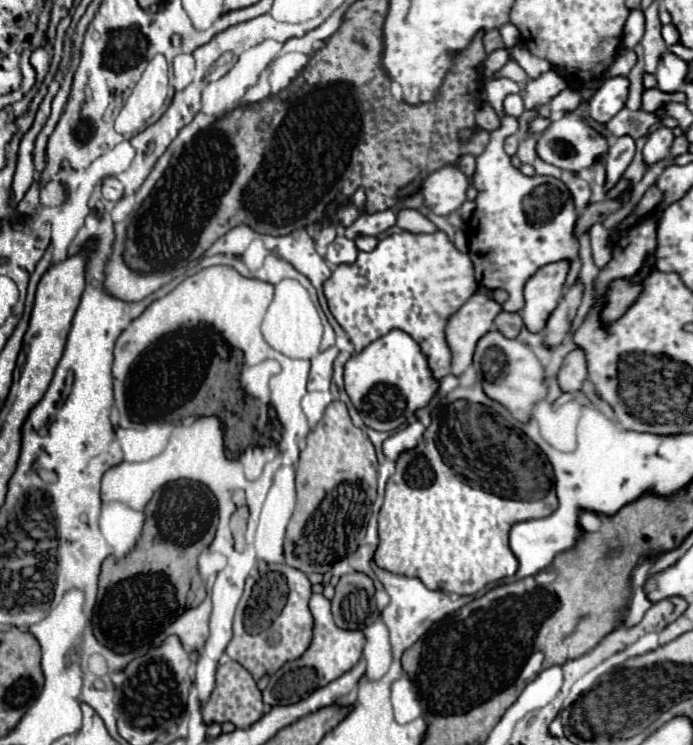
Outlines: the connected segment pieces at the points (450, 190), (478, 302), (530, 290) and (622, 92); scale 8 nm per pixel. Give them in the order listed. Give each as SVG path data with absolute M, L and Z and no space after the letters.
M446 166L430 174L422 186L424 204L440 216L448 216L456 212L464 200L468 190L468 178L458 166Z
M476 292L445 327L448 346L452 350L452 374L460 376L470 364L476 342L492 328L502 306L488 294Z
M570 260L550 262L526 282L526 288L524 288L526 306L524 306L522 318L530 332L544 330L550 312L556 308L562 296L562 288L568 272L570 272Z
M614 76L608 80L602 80L598 90L588 100L586 112L600 124L608 122L614 114L618 114L628 98L630 80L628 76Z

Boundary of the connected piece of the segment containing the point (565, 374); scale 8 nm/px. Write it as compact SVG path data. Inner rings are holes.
M574 348L562 362L562 368L558 372L558 384L562 392L576 392L580 390L584 380L586 380L586 354L582 348Z

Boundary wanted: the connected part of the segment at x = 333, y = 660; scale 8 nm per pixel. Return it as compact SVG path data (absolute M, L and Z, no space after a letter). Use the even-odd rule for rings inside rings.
M312 594L310 612L314 616L314 630L312 630L312 642L306 654L302 654L302 658L296 658L294 662L286 662L278 672L274 672L268 682L268 688L264 688L262 692L262 700L270 708L288 706L298 702L300 698L306 698L314 690L330 684L332 680L348 672L362 656L364 634L360 630L338 628L330 612L330 600L326 600L322 594Z

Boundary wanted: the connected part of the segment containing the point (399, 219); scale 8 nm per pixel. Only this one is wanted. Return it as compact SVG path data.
M400 208L396 212L396 224L408 232L434 232L436 230L436 226L426 216L410 208Z

